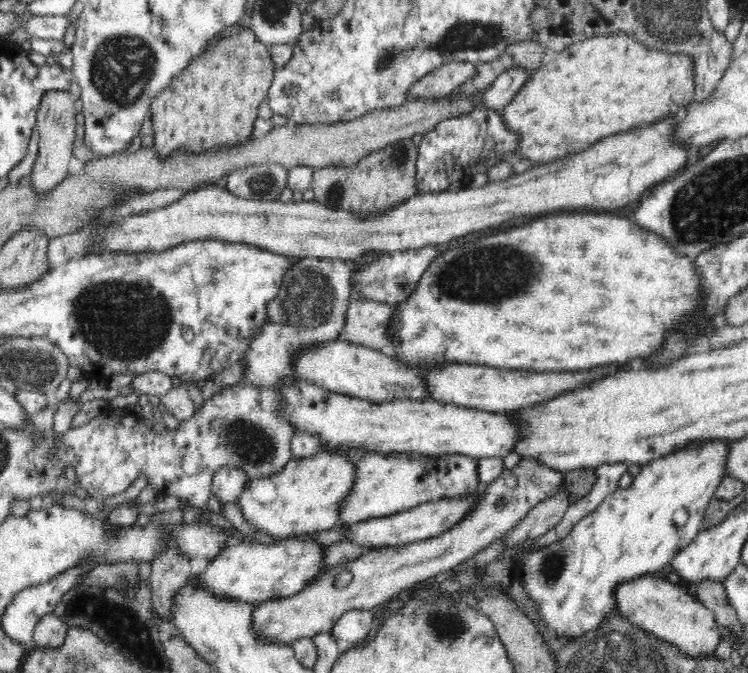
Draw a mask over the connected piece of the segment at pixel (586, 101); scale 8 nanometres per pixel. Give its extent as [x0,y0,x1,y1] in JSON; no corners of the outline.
[501,34,696,165]

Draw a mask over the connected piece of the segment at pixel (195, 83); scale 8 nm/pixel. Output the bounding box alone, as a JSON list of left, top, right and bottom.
[150,22,275,158]

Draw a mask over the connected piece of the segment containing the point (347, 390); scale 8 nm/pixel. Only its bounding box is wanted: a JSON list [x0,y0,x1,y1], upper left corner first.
[292,338,430,403]

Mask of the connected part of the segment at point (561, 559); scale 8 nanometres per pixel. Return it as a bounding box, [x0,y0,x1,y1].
[521,442,731,640]

